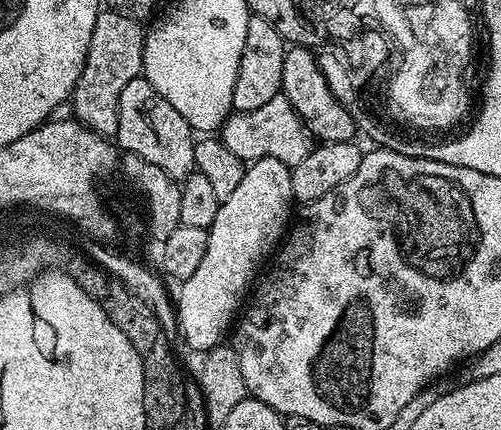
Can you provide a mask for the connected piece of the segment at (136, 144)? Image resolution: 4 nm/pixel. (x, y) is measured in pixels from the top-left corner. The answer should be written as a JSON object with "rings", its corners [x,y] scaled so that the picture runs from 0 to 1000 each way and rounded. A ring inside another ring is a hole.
{"rings":[[[281,174],[259,184],[259,193],[244,202],[232,265],[236,295],[230,326],[248,356],[283,360],[291,379],[323,388],[323,398],[331,398],[331,407],[339,407],[349,421],[365,423],[369,412],[387,400],[387,305],[375,293],[371,277],[363,277],[363,267],[355,267],[355,258],[347,258],[347,249],[339,249],[339,240],[331,240],[331,230],[315,221],[315,212],[307,212],[289,179]]]}

